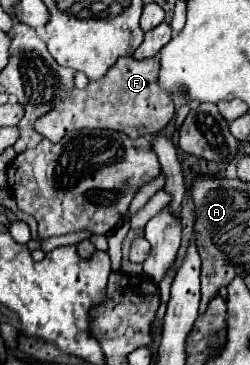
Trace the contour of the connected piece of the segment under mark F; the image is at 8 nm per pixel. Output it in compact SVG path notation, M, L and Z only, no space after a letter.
M121 56L121 58L117 58L117 62L107 70L107 74L101 80L89 82L89 86L85 90L73 88L69 98L65 98L65 102L61 102L61 106L57 106L57 110L51 110L49 114L41 116L33 126L41 136L45 136L51 142L59 142L67 132L81 130L81 128L117 130L117 132L125 132L129 138L137 138L143 134L153 134L153 130L163 130L169 124L169 120L173 118L173 114L175 114L175 106L173 106L171 96L165 94L165 90L161 90L157 86L157 58L135 60L133 56Z

